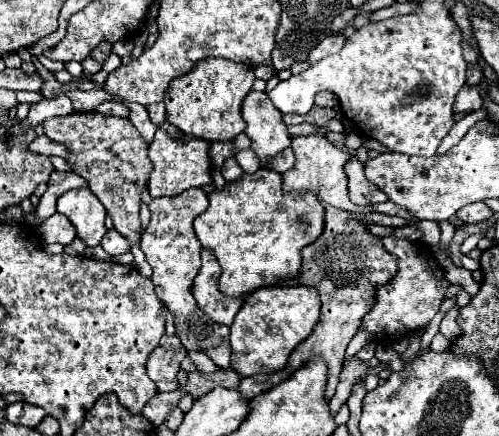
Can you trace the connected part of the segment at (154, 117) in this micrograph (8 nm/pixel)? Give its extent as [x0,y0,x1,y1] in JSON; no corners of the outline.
[147,102,165,126]

